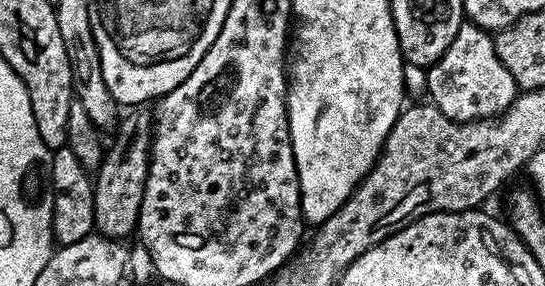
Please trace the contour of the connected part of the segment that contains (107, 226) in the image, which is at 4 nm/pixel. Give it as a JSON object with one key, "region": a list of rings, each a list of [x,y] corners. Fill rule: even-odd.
{"region":[[[133,110],[130,116],[122,115],[115,129],[113,144],[108,145],[105,161],[95,173],[93,201],[95,218],[93,227],[100,235],[124,241],[137,230],[137,219],[145,193],[149,173],[149,149],[153,143],[153,116],[145,110]]]}

